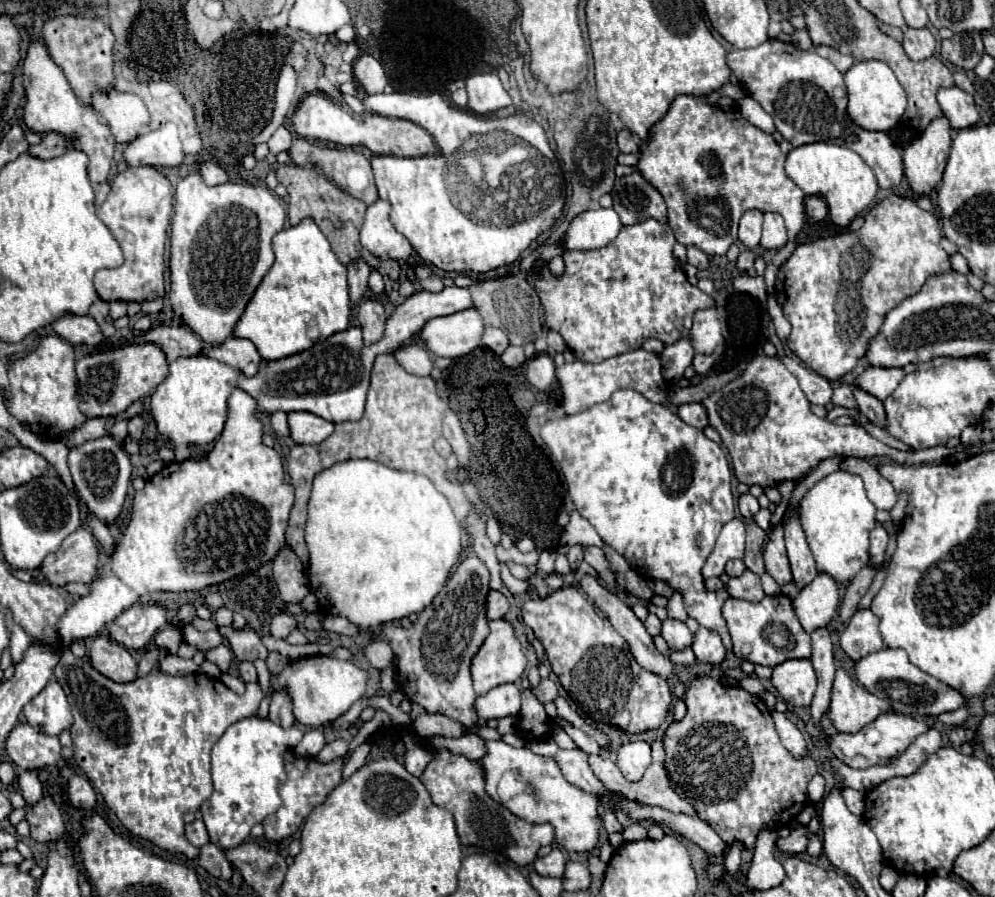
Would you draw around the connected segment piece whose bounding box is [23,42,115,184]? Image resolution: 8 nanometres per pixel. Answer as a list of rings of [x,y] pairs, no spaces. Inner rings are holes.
[[[31,42],[27,50],[27,58],[23,62],[23,86],[25,86],[23,120],[27,128],[33,132],[43,132],[43,134],[57,132],[57,134],[67,136],[71,140],[69,148],[81,150],[89,156],[87,172],[89,172],[91,184],[105,182],[109,168],[111,168],[113,152],[115,152],[115,138],[111,136],[111,130],[107,128],[107,124],[99,122],[101,120],[99,114],[93,108],[83,106],[75,98],[63,70],[51,60],[47,48],[37,42]]]

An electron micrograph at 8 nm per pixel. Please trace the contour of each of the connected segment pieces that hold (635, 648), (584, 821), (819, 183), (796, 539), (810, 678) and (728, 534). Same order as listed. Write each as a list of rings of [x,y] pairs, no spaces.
[[[585,576],[585,578],[581,580],[581,588],[583,588],[583,590],[587,592],[587,596],[607,614],[607,618],[611,620],[611,624],[615,626],[615,630],[627,640],[629,650],[631,650],[631,654],[635,656],[635,660],[637,660],[645,670],[649,670],[649,672],[653,672],[653,674],[657,674],[657,676],[661,676],[661,678],[665,678],[665,680],[671,680],[671,678],[677,676],[677,666],[675,666],[667,656],[663,656],[663,654],[655,648],[653,638],[651,638],[649,632],[643,628],[643,622],[633,614],[633,610],[627,606],[627,602],[625,602],[619,594],[615,594],[615,592],[611,592],[609,588],[605,588],[603,584],[599,584],[597,578],[593,578],[593,576]]]
[[[485,740],[485,748],[487,754],[479,760],[479,764],[483,766],[483,774],[485,774],[485,792],[493,798],[499,800],[497,796],[497,786],[499,786],[499,794],[503,796],[503,792],[511,792],[511,788],[503,788],[503,774],[511,772],[519,782],[521,782],[521,794],[509,798],[503,802],[503,806],[511,808],[513,814],[517,814],[519,818],[531,822],[531,824],[543,824],[549,822],[555,828],[555,840],[571,852],[589,852],[597,846],[599,840],[599,816],[597,816],[597,800],[571,786],[563,774],[559,772],[559,766],[555,764],[555,760],[545,758],[545,756],[535,756],[529,748],[513,748],[505,742],[495,742],[495,740]]]
[[[813,142],[793,148],[787,154],[785,172],[807,196],[821,196],[827,202],[829,220],[837,226],[849,226],[861,212],[871,206],[879,190],[873,170],[859,154],[829,142]]]
[[[793,512],[787,518],[785,526],[785,542],[787,542],[787,554],[791,562],[791,572],[793,572],[793,582],[801,590],[805,588],[811,580],[815,580],[817,570],[815,570],[815,560],[813,554],[805,542],[805,534],[801,530],[797,512]]]
[[[787,660],[773,668],[773,686],[791,706],[809,706],[815,694],[815,670],[811,660]]]
[[[733,518],[723,526],[715,550],[711,552],[711,556],[707,558],[701,570],[703,578],[721,576],[727,560],[743,558],[743,556],[745,556],[745,524],[739,518]]]

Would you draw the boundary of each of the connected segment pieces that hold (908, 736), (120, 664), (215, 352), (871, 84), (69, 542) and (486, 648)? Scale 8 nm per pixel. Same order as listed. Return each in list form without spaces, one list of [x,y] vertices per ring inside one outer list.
[[[881,714],[877,720],[867,724],[857,734],[827,736],[827,744],[831,746],[833,754],[839,760],[843,760],[847,766],[863,770],[863,768],[883,764],[883,762],[903,754],[911,746],[911,740],[915,740],[915,736],[921,736],[923,732],[927,732],[927,728],[929,728],[929,724],[923,718],[911,718],[905,714]]]
[[[97,636],[89,648],[89,658],[93,668],[103,676],[107,676],[109,680],[125,684],[137,678],[135,656],[125,646],[113,642],[111,638]]]
[[[229,336],[223,344],[219,346],[205,346],[203,356],[215,358],[219,362],[225,362],[237,370],[241,370],[245,376],[253,376],[259,368],[259,362],[263,360],[249,340],[241,340],[235,336]]]
[[[879,60],[855,62],[845,72],[845,84],[847,84],[847,92],[849,92],[847,112],[857,126],[861,126],[865,130],[889,132],[901,120],[901,116],[907,108],[907,94],[901,88],[893,70],[885,62],[879,62]]]
[[[85,526],[77,528],[55,554],[45,558],[41,572],[53,586],[63,586],[67,582],[91,584],[99,562],[99,544],[91,530]]]
[[[491,620],[489,622],[489,636],[485,638],[483,646],[471,660],[471,674],[473,674],[473,688],[477,694],[487,694],[491,688],[507,682],[517,682],[523,676],[523,670],[527,666],[525,650],[515,634],[515,626],[505,620]]]

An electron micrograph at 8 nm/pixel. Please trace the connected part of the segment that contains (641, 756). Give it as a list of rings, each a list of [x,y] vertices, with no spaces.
[[[627,742],[617,752],[617,766],[629,782],[641,780],[649,764],[651,764],[651,746],[647,742]]]

